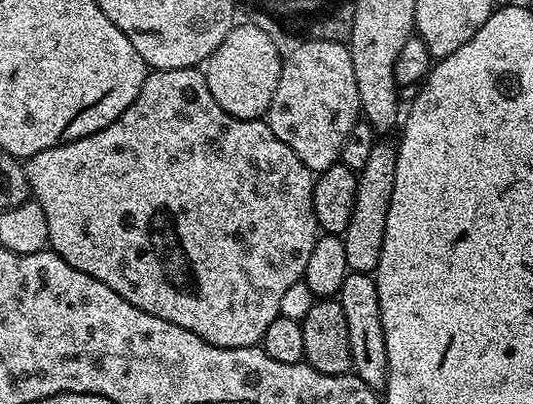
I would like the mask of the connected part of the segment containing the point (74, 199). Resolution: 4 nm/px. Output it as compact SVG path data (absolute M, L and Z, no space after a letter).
M200 67L149 70L148 76L142 81L138 97L134 97L130 106L113 123L81 139L59 143L57 147L34 153L24 163L24 172L28 178L31 198L38 205L42 205L42 213L46 213L51 250L60 255L62 261L102 281L102 285L110 285L110 289L114 289L118 297L130 301L130 305L154 317L162 317L162 321L182 325L182 329L190 329L190 333L202 337L202 341L210 345L257 346L263 340L270 321L282 314L283 307L280 306L283 305L288 290L303 280L306 261L310 261L310 253L318 238L312 200L314 172L301 161L298 153L294 153L294 149L290 149L290 145L274 137L263 118L239 119L226 113L226 109L222 109L222 105L214 101L214 93L210 93L208 82Z

